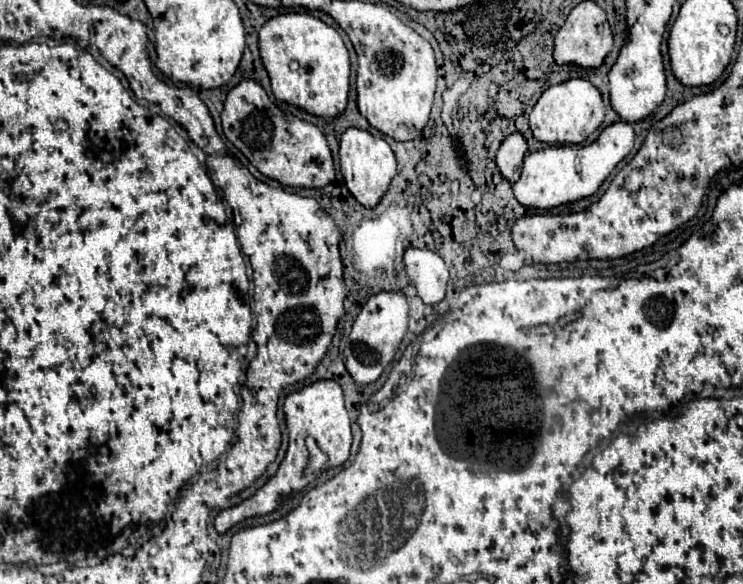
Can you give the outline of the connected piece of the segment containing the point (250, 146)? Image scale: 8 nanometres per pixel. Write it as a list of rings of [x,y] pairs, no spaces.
[[[244,80],[228,92],[222,110],[222,128],[226,138],[252,166],[280,184],[322,188],[334,180],[332,154],[320,128],[300,118],[292,118],[292,122],[286,120],[282,110],[270,102],[264,88],[254,80]]]

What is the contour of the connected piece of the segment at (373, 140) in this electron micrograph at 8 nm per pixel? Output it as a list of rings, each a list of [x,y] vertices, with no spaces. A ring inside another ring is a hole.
[[[348,128],[340,138],[340,172],[350,194],[366,208],[374,208],[386,194],[392,176],[396,174],[396,158],[386,140],[372,136],[360,128]]]

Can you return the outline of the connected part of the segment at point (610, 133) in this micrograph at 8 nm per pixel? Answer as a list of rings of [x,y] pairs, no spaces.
[[[616,122],[604,128],[596,142],[582,148],[558,146],[558,148],[542,148],[538,152],[526,154],[520,180],[512,184],[516,200],[532,210],[550,210],[568,202],[576,202],[580,198],[592,196],[598,192],[606,176],[616,168],[624,156],[634,148],[634,130],[626,122]]]

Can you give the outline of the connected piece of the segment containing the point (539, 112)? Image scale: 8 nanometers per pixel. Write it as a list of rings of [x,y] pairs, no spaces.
[[[582,78],[550,86],[530,112],[530,130],[536,140],[546,144],[580,144],[598,130],[604,120],[604,104],[596,86]]]

